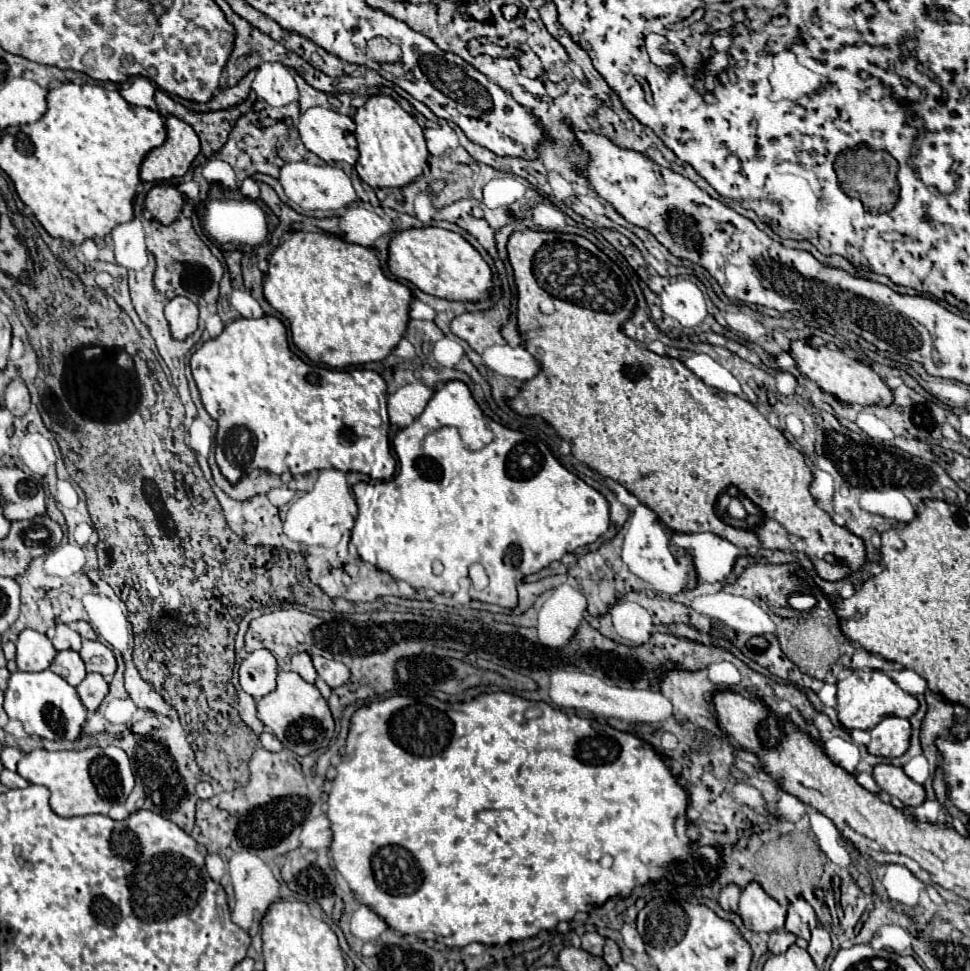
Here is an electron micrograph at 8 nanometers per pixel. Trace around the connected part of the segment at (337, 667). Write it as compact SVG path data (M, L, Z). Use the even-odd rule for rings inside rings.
M313 656L311 660L313 660L313 664L315 664L315 670L317 670L319 678L323 678L329 688L339 688L339 686L343 686L343 684L349 680L349 676L351 676L351 672L347 670L347 666L341 664L341 662L327 660L327 658L323 658L323 656Z

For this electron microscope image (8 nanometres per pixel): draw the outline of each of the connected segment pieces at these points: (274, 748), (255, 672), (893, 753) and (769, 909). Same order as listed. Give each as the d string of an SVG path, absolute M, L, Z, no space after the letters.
M263 732L263 734L259 736L259 740L261 740L261 746L263 746L265 750L269 750L269 752L281 752L281 750L283 750L281 742L279 742L277 736L271 734L271 732Z
M255 650L243 660L239 668L241 688L255 700L261 700L263 696L275 690L277 672L277 660L269 650Z
M887 716L869 734L871 734L871 742L867 744L869 754L897 758L909 750L911 724L905 718Z
M755 882L741 890L739 916L753 932L773 932L785 926L785 908Z

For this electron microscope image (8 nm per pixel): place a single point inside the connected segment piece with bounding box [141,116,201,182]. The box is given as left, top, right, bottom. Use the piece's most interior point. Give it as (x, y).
(173, 158)

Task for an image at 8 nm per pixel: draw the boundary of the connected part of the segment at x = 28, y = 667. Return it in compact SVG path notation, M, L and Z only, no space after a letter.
M23 630L17 638L17 666L25 672L47 670L57 650L51 640L35 630Z

